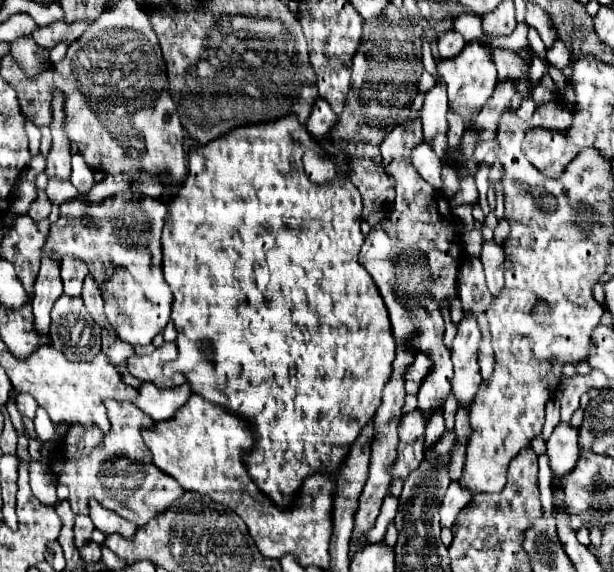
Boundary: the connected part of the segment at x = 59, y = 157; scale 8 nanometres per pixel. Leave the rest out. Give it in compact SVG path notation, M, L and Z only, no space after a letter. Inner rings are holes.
M54 95L54 123L52 123L52 149L50 155L46 157L46 175L48 177L58 177L58 179L68 179L70 177L70 139L62 131L62 95Z

